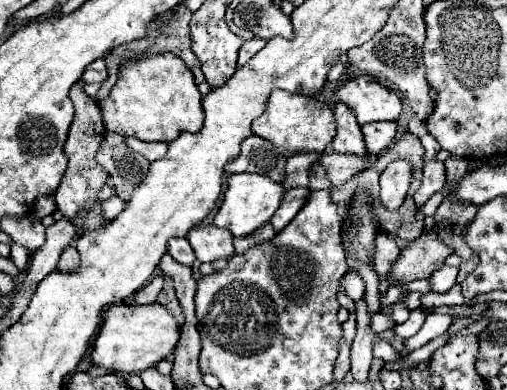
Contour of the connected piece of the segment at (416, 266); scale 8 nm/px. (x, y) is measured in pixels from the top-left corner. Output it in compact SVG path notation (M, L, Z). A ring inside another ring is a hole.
M434 227L430 233L424 233L420 239L402 249L402 257L392 265L390 281L406 285L416 279L428 279L436 269L442 267L450 253L452 249L436 239Z

